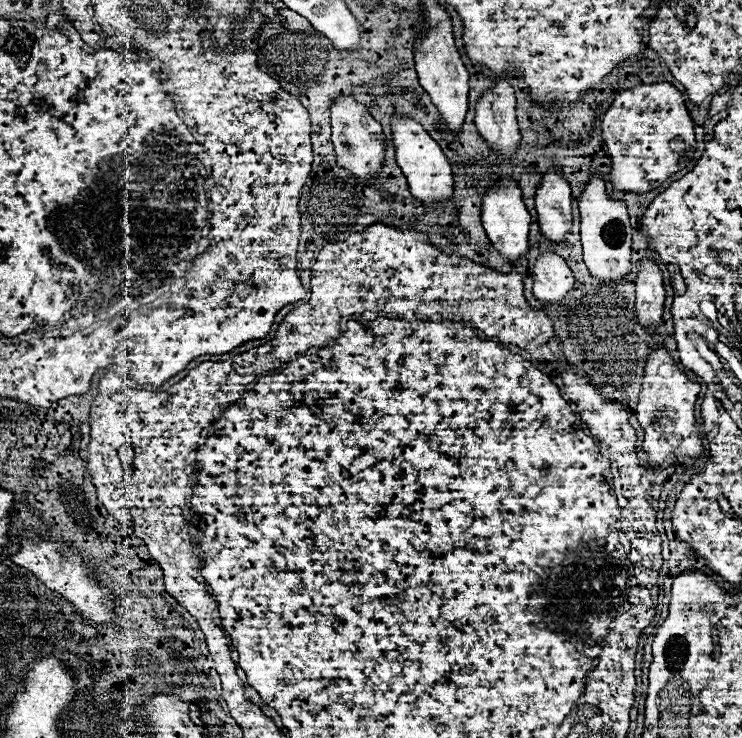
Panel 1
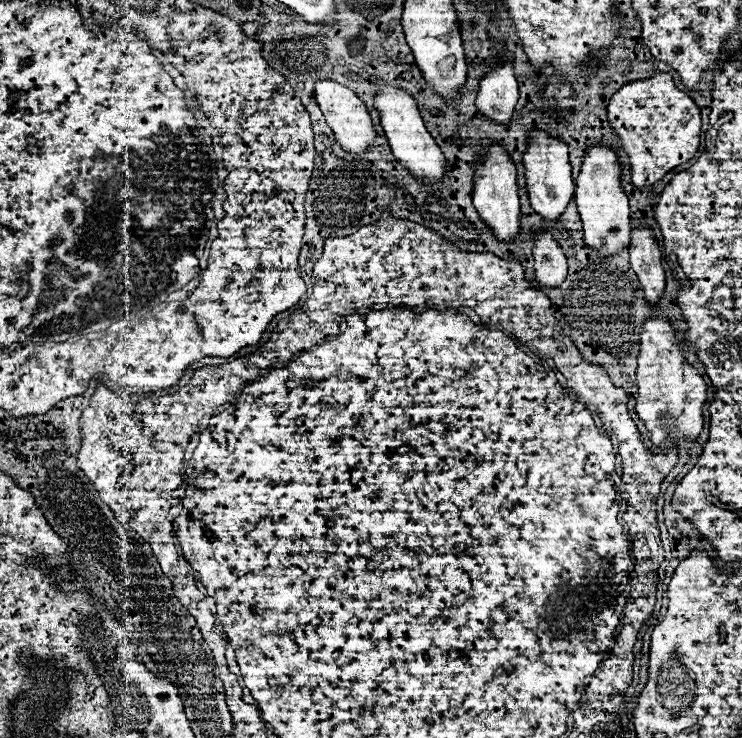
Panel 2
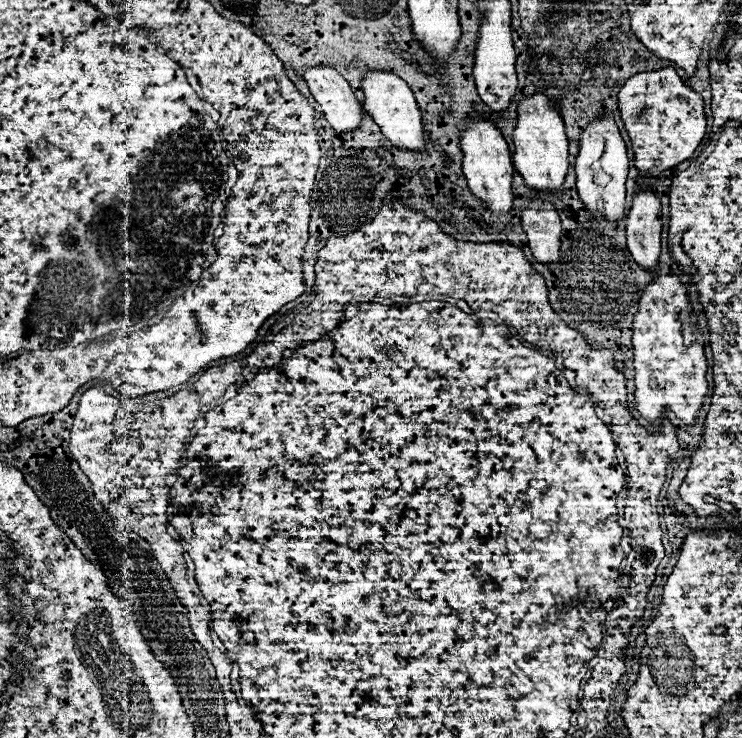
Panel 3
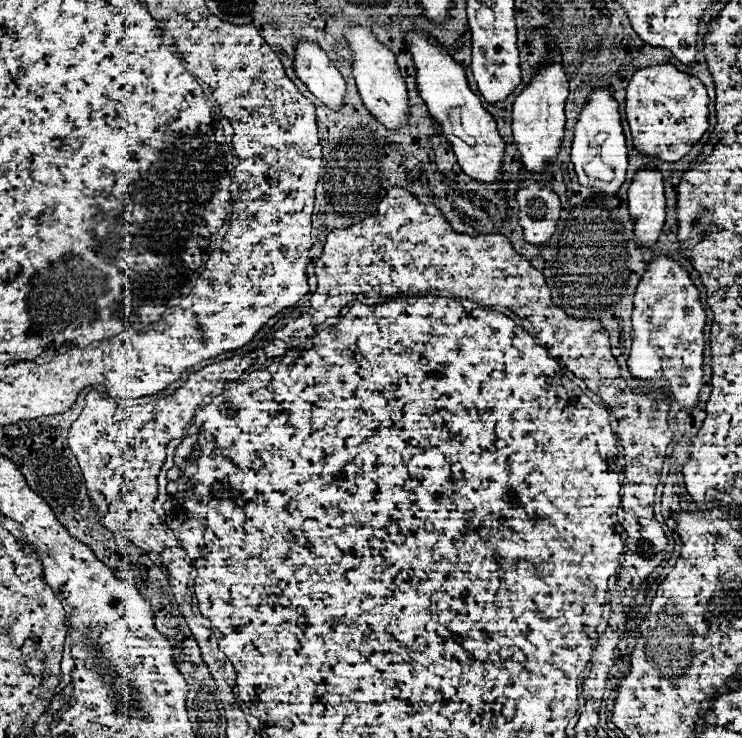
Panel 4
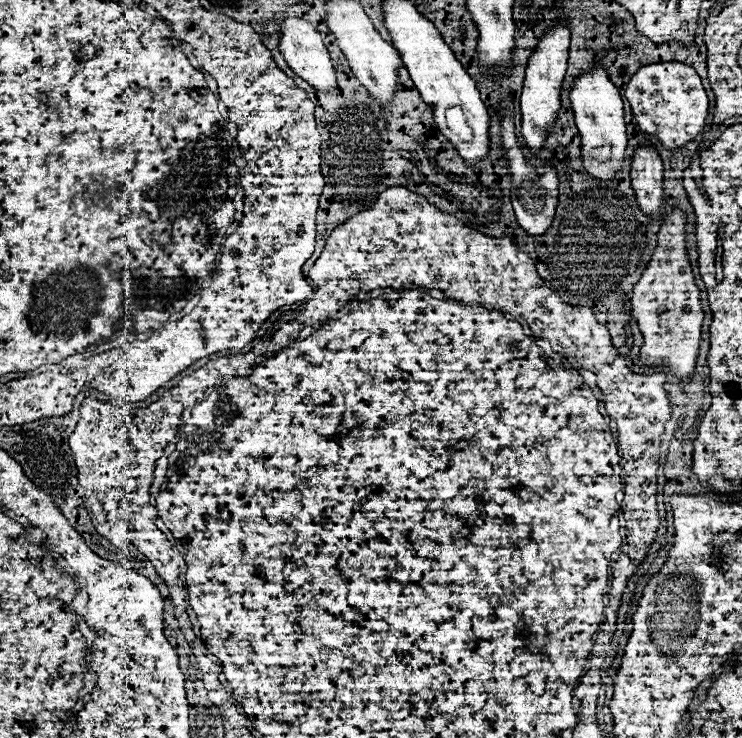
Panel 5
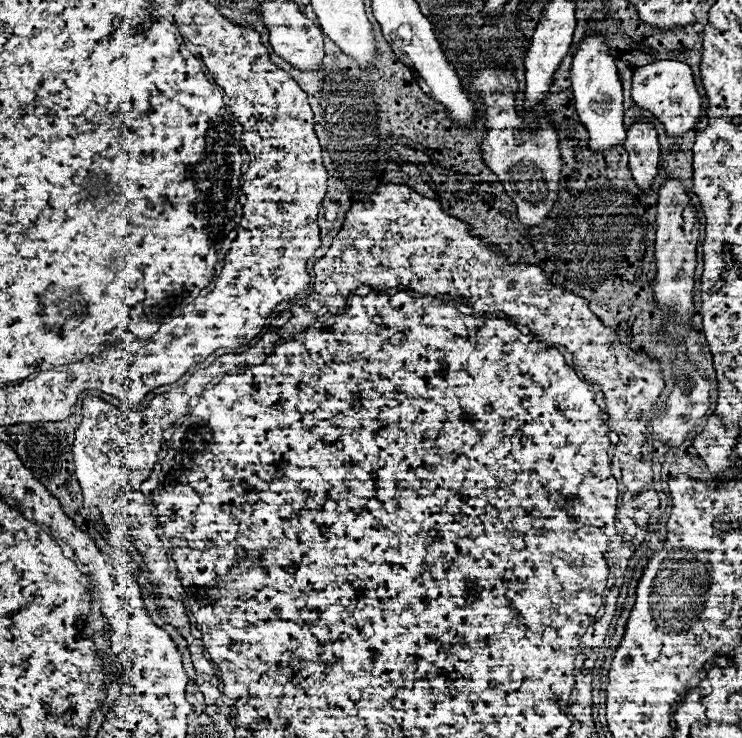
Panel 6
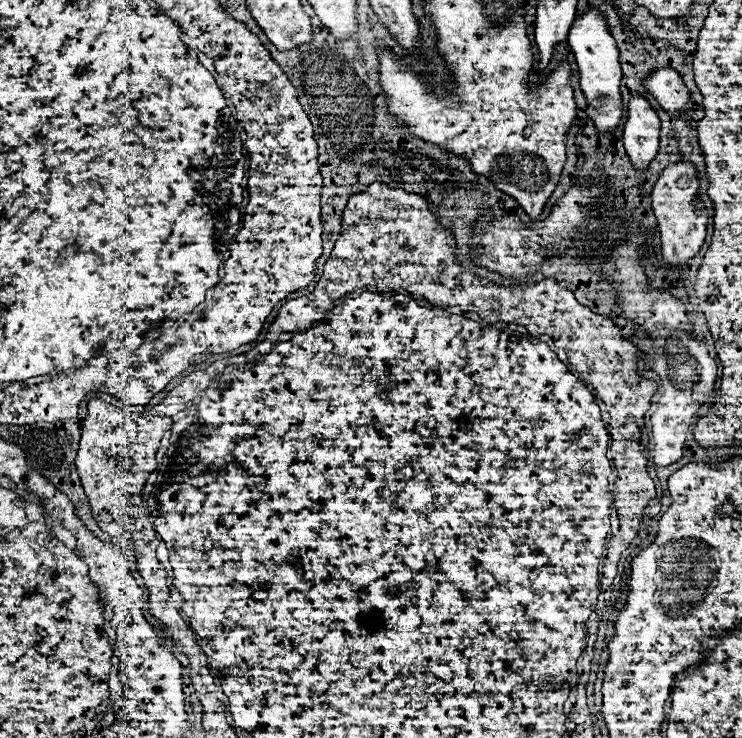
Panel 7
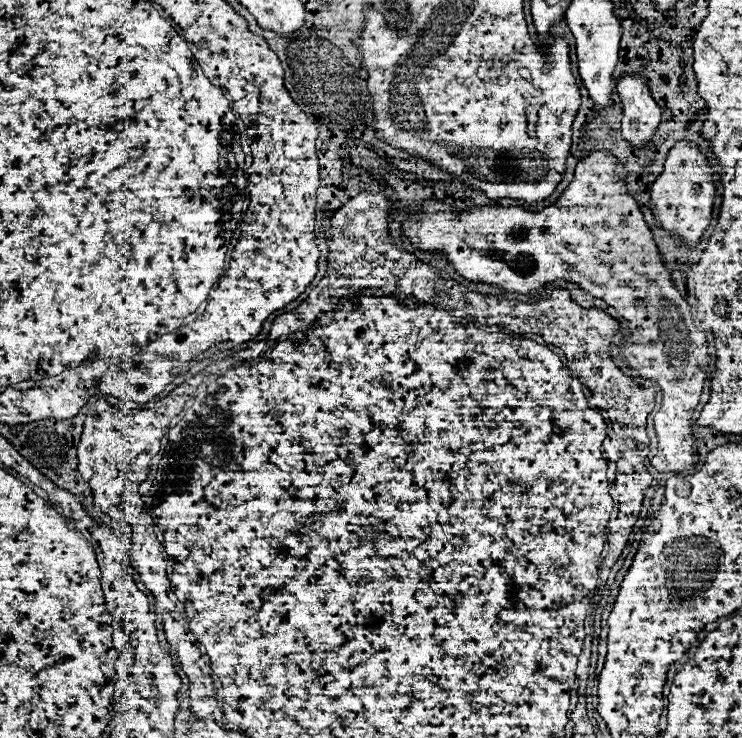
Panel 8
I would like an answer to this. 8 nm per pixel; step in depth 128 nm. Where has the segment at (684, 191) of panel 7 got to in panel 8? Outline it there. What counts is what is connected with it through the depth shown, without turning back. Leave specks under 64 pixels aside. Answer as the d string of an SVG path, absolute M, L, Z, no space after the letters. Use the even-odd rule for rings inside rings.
M682 140L670 150L664 162L664 172L652 184L652 212L658 224L662 230L676 234L686 246L694 246L712 220L712 202L716 194L712 174L712 168L706 164L706 158L698 152L698 148Z

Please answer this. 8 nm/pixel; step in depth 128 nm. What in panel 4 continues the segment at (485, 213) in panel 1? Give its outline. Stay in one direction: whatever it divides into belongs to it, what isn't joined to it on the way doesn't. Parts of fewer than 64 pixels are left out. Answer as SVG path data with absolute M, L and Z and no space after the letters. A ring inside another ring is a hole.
M408 32L406 42L410 46L414 66L418 72L416 78L418 78L420 96L428 104L428 110L432 112L432 116L436 116L436 120L440 120L442 132L448 136L448 140L454 148L454 154L458 158L458 164L470 178L474 178L482 184L498 182L500 174L502 174L506 144L498 134L494 118L482 108L480 98L470 90L464 68L460 64L456 64L446 54L446 50L442 50L434 40L430 40L424 34Z

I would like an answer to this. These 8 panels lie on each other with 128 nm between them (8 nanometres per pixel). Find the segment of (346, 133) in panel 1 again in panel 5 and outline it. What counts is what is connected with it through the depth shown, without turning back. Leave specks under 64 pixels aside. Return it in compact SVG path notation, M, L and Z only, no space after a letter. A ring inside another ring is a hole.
M290 18L290 20L284 20L282 24L282 38L280 38L280 44L278 44L282 56L286 58L288 66L302 78L306 80L312 88L320 90L320 92L332 92L338 82L336 82L336 72L334 72L334 66L332 66L332 60L330 60L330 54L328 54L328 48L322 44L320 40L320 34L312 28L312 24L308 24L306 20L300 20L300 18Z

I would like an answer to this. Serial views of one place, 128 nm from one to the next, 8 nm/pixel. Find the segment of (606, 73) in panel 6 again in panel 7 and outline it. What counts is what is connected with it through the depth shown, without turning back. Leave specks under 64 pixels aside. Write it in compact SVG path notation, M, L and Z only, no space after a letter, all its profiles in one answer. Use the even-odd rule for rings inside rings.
M588 10L584 16L578 16L572 24L572 36L568 36L568 44L576 56L578 72L580 72L580 90L586 98L586 114L596 124L600 134L616 132L622 120L622 100L620 100L620 62L616 40L608 32L604 24L604 16L596 10Z

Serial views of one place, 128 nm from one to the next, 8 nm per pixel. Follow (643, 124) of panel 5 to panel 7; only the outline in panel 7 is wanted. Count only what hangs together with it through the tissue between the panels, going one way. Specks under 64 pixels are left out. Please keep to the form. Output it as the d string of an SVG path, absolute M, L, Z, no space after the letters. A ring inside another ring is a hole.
M674 68L654 70L648 78L644 78L642 86L646 88L646 94L650 94L672 118L680 118L682 114L686 114L690 92L682 82L682 76Z

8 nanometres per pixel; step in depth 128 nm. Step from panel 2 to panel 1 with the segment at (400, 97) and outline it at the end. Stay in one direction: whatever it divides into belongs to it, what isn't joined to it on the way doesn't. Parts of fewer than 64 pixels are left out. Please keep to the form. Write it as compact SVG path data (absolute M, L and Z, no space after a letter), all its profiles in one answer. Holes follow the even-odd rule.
M394 118L392 136L394 136L396 160L408 180L412 196L424 204L448 202L454 192L454 186L452 186L454 182L452 182L450 164L448 164L442 148L428 136L428 132L424 132L424 128L420 128L420 124L416 120L410 120L410 118Z

